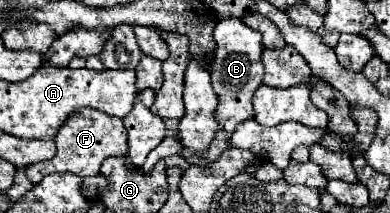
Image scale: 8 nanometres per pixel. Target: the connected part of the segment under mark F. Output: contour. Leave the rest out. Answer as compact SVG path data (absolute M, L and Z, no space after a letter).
M81 108L77 112L73 112L69 116L69 120L65 120L59 128L59 132L55 134L55 146L57 146L57 154L51 160L45 162L37 162L33 166L27 166L27 178L31 184L39 184L43 180L43 176L47 174L63 174L63 172L71 172L77 174L81 178L87 176L97 176L101 162L109 156L125 156L127 154L127 134L125 134L125 126L121 118L113 118L107 116L99 110L91 110L91 108Z

